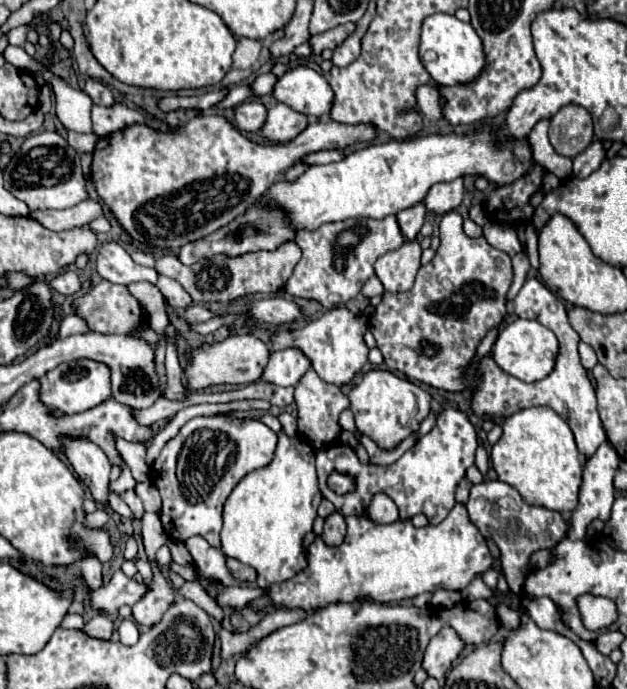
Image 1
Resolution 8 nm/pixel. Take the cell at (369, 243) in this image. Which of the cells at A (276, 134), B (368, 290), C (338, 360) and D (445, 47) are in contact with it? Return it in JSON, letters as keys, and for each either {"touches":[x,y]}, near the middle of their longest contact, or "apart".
{"A":"apart","B":{"touches":[365,282]},"C":{"touches":[336,306]},"D":"apart"}

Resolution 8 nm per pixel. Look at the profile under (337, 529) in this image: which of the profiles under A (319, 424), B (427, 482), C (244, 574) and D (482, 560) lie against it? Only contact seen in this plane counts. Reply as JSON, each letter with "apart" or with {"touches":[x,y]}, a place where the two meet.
{"A":"apart","B":{"touches":[341,514]},"C":"apart","D":{"touches":[341,542]}}

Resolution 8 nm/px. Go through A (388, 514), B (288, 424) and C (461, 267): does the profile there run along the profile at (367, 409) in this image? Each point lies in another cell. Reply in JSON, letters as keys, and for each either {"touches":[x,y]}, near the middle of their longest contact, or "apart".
{"A":"apart","B":"apart","C":{"touches":[397,373]}}

